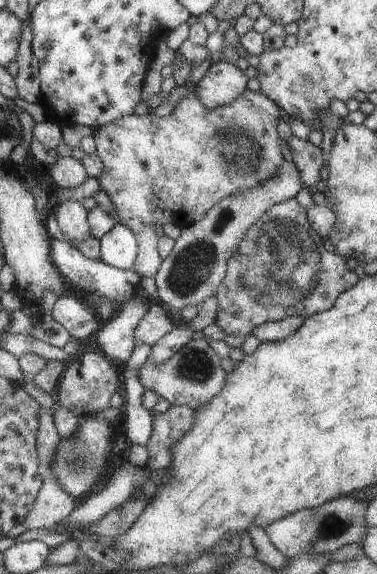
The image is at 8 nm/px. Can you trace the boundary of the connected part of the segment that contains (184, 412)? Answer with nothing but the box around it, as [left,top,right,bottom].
[145,405,195,471]

